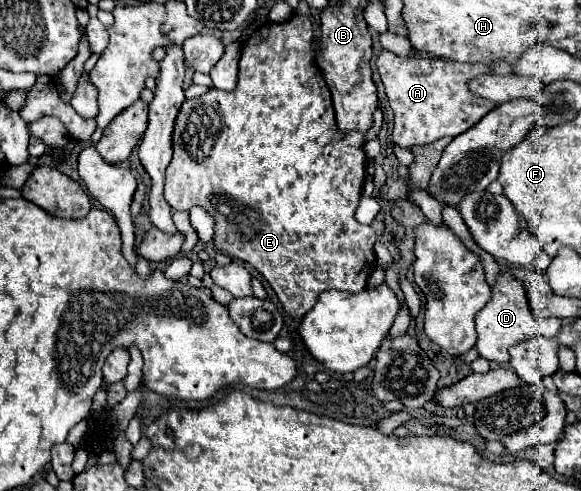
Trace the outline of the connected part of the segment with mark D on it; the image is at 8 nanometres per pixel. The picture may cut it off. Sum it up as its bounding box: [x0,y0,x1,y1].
[476,262,538,366]

